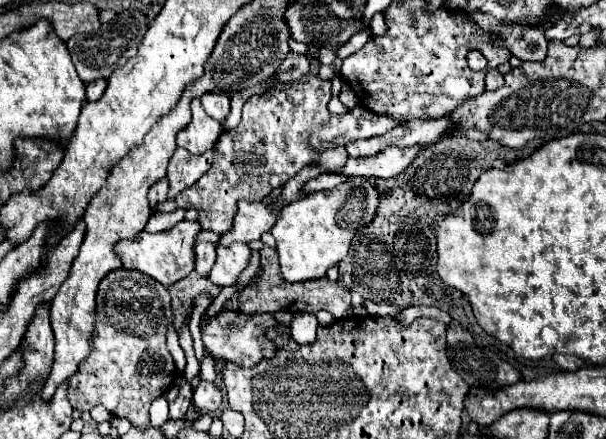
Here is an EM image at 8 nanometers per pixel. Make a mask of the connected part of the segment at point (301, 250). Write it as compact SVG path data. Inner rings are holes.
M353 176L333 190L313 192L285 206L271 230L277 240L277 254L283 278L287 282L323 278L331 266L337 266L337 262L347 256L353 236L363 226L369 226L375 220L379 200L381 192L369 178Z

